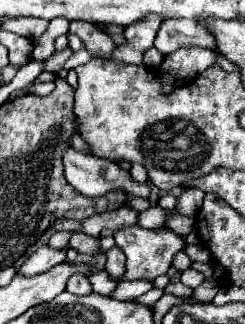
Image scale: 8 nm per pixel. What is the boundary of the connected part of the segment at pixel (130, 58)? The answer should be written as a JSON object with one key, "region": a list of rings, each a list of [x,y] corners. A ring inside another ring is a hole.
{"region":[[[151,18],[143,26],[127,26],[125,28],[125,42],[115,46],[111,52],[113,60],[121,60],[125,64],[143,66],[143,54],[153,46],[155,34],[159,30],[159,18]]]}

